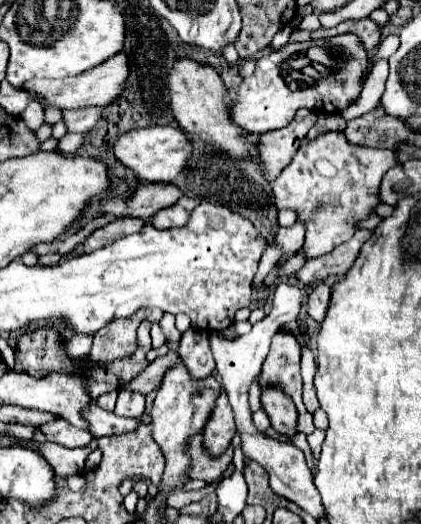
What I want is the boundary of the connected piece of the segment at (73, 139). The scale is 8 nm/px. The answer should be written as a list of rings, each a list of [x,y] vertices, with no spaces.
[[[65,134],[63,138],[59,138],[59,144],[57,144],[57,152],[61,154],[73,154],[85,140],[85,134]]]

